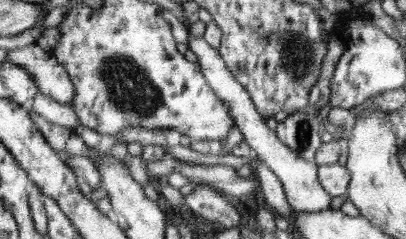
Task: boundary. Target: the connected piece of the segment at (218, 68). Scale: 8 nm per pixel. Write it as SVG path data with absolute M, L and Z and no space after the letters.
M190 25L186 26L188 30L188 46L185 49L190 49L192 53L198 57L197 64L207 77L211 88L219 95L220 99L231 107L231 114L235 117L237 127L244 136L244 140L250 148L255 152L255 158L262 160L272 169L274 175L280 179L284 187L284 193L288 205L295 212L319 212L324 209L331 209L332 196L324 190L320 184L317 174L317 165L308 163L306 159L298 155L294 149L281 143L276 135L276 131L271 130L266 125L266 120L261 117L250 99L247 91L242 87L242 84L236 80L236 76L225 66L224 60L220 57L219 51L212 48L203 36L194 36L190 32Z

